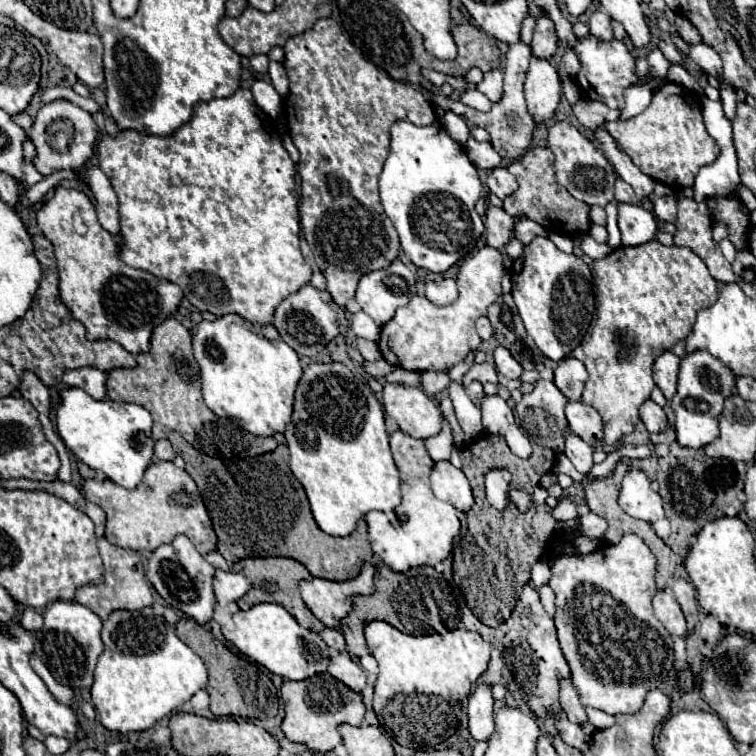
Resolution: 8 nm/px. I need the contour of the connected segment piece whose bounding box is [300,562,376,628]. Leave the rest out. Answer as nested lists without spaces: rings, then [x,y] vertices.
[[[366,562],[360,570],[360,574],[352,580],[346,580],[346,582],[332,582],[332,580],[324,580],[324,578],[312,578],[310,582],[302,580],[300,582],[300,594],[302,594],[302,600],[306,602],[306,606],[312,610],[312,614],[322,622],[326,624],[328,628],[340,628],[340,620],[350,612],[352,608],[352,600],[354,596],[358,594],[372,594],[374,592],[374,566],[370,562]]]

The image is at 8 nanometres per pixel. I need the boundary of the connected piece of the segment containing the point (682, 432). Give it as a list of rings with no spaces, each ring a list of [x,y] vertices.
[[[690,352],[680,360],[678,372],[678,392],[670,400],[670,406],[676,414],[676,440],[686,448],[704,448],[706,444],[718,438],[718,418],[722,414],[724,402],[730,396],[736,396],[736,376],[710,352]]]

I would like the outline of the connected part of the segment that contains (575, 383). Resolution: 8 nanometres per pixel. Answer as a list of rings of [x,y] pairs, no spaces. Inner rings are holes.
[[[564,358],[554,370],[554,384],[568,400],[580,400],[586,380],[586,366],[576,358]]]

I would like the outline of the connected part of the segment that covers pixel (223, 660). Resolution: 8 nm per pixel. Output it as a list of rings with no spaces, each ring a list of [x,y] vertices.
[[[182,618],[176,624],[176,636],[188,644],[206,664],[208,668],[208,684],[206,692],[210,694],[210,710],[214,716],[240,716],[240,718],[264,718],[264,712],[256,700],[256,682],[240,682],[240,658],[230,652],[220,640],[214,638],[204,626],[194,622],[192,618]]]

